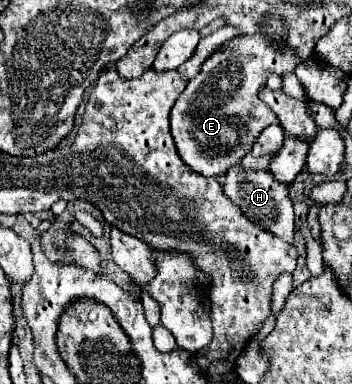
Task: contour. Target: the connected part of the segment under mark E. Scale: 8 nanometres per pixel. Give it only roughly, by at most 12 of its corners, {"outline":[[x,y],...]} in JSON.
{"outline":[[238,36],[170,112],[182,162],[218,178],[278,124],[256,94],[300,64],[268,36]]}

